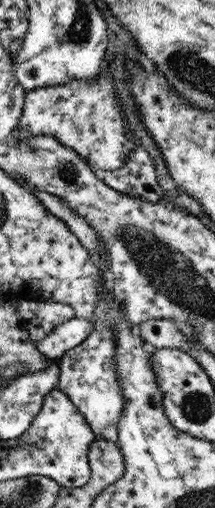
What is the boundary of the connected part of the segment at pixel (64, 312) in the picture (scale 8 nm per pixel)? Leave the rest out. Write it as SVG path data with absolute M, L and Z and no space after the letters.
M26 299L17 302L16 313L34 344L46 338L58 325L75 317L74 309L62 303Z

